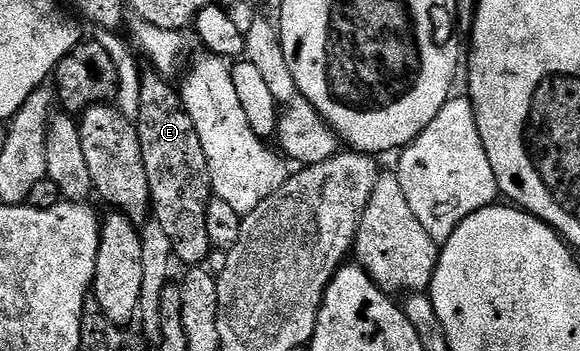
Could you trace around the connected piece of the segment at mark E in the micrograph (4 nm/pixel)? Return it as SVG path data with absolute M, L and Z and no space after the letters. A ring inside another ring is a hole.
M153 69L145 70L141 76L140 109L135 126L150 183L152 213L157 217L157 226L164 229L172 243L173 256L186 263L185 266L198 267L206 263L214 247L206 225L208 204L214 194L205 151L197 128L185 111L181 92Z

